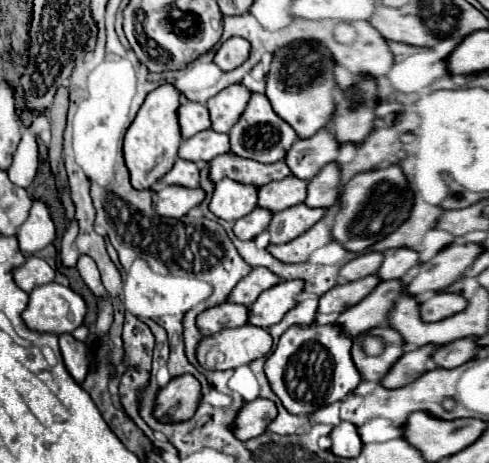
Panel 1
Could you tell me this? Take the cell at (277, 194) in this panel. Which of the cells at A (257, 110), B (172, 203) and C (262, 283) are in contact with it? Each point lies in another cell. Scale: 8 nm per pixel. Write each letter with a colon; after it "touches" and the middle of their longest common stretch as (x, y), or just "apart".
A: apart
B: apart
C: apart

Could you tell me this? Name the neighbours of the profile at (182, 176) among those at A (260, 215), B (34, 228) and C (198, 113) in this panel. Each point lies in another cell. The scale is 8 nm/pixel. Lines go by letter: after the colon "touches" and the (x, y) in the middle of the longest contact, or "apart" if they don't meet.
A: apart
B: apart
C: apart

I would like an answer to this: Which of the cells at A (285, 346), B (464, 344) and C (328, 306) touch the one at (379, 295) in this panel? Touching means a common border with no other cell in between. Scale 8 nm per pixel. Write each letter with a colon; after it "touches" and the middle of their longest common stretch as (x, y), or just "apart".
A: touches (340, 330)
B: apart
C: touches (356, 302)

